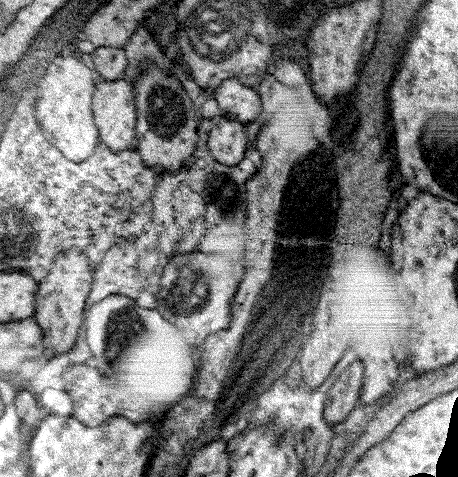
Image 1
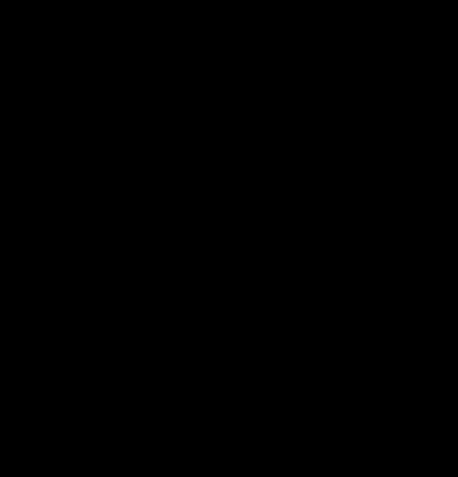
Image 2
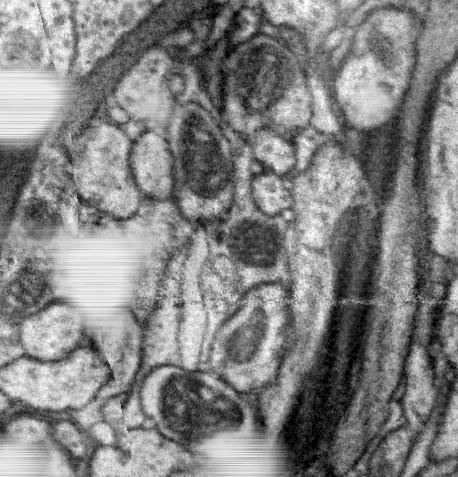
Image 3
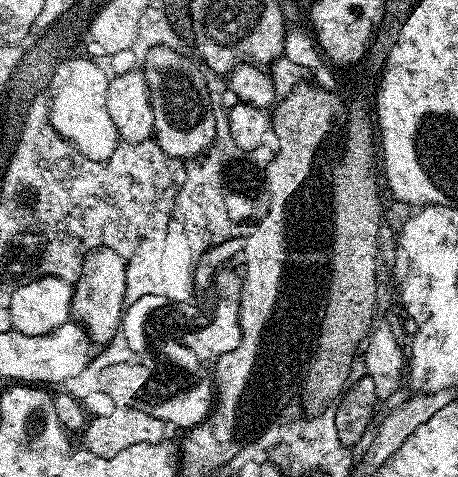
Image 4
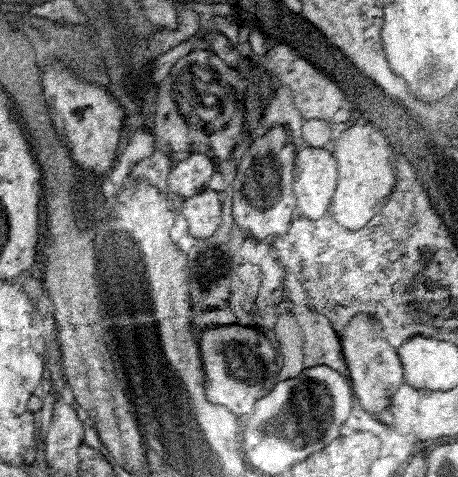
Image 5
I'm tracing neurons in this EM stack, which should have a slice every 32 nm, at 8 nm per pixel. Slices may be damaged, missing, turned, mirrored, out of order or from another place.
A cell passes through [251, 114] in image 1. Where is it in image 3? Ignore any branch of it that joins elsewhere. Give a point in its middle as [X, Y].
[271, 151]

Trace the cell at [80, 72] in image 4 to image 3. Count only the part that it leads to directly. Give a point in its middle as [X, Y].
[98, 171]

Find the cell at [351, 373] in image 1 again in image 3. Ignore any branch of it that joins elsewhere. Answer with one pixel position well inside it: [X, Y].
[385, 463]

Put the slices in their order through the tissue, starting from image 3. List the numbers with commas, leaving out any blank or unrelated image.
3, 4, 5, 1

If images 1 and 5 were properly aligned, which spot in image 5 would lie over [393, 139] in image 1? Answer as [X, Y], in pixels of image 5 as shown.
[37, 221]

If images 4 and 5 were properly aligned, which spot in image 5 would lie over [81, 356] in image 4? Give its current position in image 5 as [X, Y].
[395, 418]

